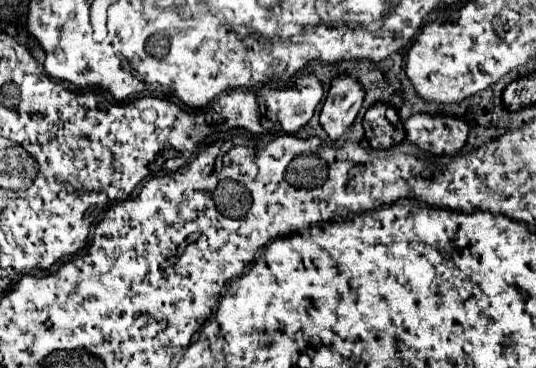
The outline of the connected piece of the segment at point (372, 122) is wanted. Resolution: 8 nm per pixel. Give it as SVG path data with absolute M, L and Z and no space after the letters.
M377 102L367 110L363 118L363 128L369 144L375 150L391 148L405 138L405 128L401 118L397 110L387 102Z

